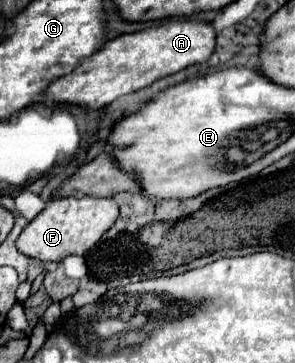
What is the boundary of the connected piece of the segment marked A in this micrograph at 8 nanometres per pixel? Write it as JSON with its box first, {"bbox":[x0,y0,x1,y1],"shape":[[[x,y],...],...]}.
{"bbox":[43,21,215,109],"shape":[[[167,21],[155,27],[147,27],[137,33],[127,33],[107,41],[95,55],[81,59],[79,67],[63,79],[55,79],[47,91],[43,91],[45,105],[77,105],[83,109],[99,109],[113,103],[117,97],[139,91],[153,81],[173,75],[193,63],[203,63],[215,51],[215,31],[209,23],[197,21]]]}

